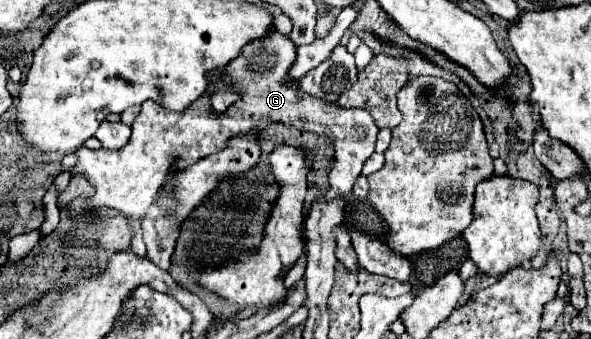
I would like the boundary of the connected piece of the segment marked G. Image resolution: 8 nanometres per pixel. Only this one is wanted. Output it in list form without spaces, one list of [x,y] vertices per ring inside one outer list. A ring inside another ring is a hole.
[[[278,29],[276,31],[268,31],[262,39],[254,39],[252,43],[244,45],[242,53],[234,61],[230,61],[228,67],[222,69],[222,75],[216,75],[216,77],[224,77],[226,85],[232,85],[232,89],[236,89],[240,93],[240,99],[236,103],[232,103],[224,113],[214,113],[212,111],[208,93],[202,95],[196,103],[192,103],[190,107],[186,107],[186,111],[180,111],[180,113],[178,111],[170,111],[170,109],[166,109],[166,107],[162,107],[162,105],[158,105],[154,101],[148,101],[148,103],[142,103],[142,111],[140,111],[140,115],[132,123],[132,137],[128,139],[128,143],[122,149],[110,151],[110,149],[102,147],[98,151],[92,151],[88,147],[78,147],[74,151],[74,155],[78,157],[78,161],[74,165],[74,173],[86,175],[88,183],[98,193],[98,203],[104,205],[104,207],[118,209],[130,221],[130,227],[132,227],[132,251],[136,251],[136,255],[144,255],[146,253],[146,245],[144,245],[144,239],[142,239],[144,237],[142,219],[146,215],[146,209],[156,199],[156,195],[158,195],[158,191],[160,191],[168,171],[172,169],[174,159],[178,159],[178,167],[194,165],[198,159],[208,157],[208,155],[218,153],[220,149],[224,149],[226,141],[230,137],[240,135],[240,133],[248,133],[256,125],[260,129],[264,129],[268,123],[280,121],[280,123],[288,123],[288,125],[294,125],[294,127],[300,127],[300,129],[306,129],[306,131],[312,131],[312,133],[328,135],[334,141],[334,159],[336,159],[336,163],[334,163],[334,167],[330,171],[328,199],[342,197],[346,201],[352,201],[352,185],[354,185],[356,177],[362,171],[362,163],[374,153],[378,127],[372,121],[370,113],[360,109],[360,107],[348,107],[346,109],[346,107],[340,107],[336,103],[316,99],[314,95],[298,97],[298,93],[300,93],[298,81],[296,83],[288,83],[288,73],[290,73],[290,67],[292,67],[292,59],[296,59],[296,45],[286,35],[282,35]]]

